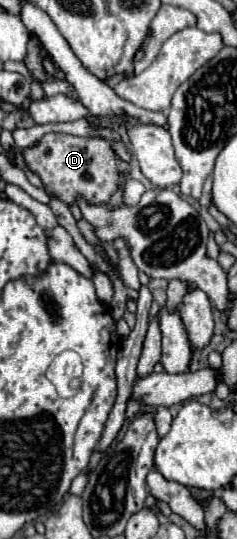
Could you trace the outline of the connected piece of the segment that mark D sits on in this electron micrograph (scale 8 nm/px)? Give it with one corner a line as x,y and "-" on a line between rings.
51,132
45,134
37,144
21,150
27,168
37,174
49,196
59,198
67,206
73,206
79,196
87,200
87,204
105,204
123,182
125,174
129,174
129,162
121,160
113,152
113,142
97,136
73,136

